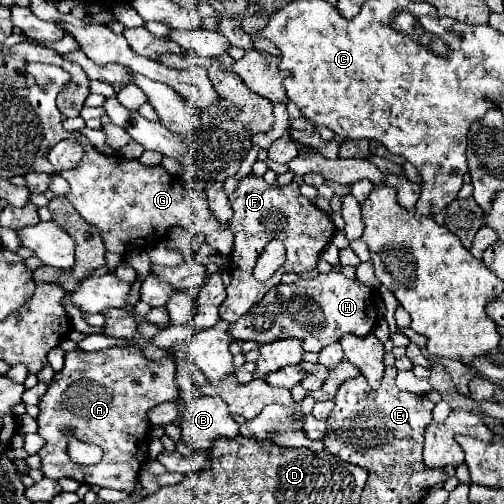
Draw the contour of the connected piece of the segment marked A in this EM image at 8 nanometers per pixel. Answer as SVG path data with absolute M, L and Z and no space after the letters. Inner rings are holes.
M136 346L100 352L68 352L64 370L56 372L40 402L38 434L46 440L46 446L38 452L42 458L42 472L52 472L48 474L52 480L72 478L88 486L134 490L140 466L148 458L150 422L146 412L172 400L178 400L178 386L174 384L174 358L170 354L156 362L146 358ZM66 426L74 428L78 440L102 448L102 460L98 464L82 466L68 458L68 442L64 436Z

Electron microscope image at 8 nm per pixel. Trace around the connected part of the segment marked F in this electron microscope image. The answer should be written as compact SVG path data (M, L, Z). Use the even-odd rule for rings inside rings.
M246 176L238 182L236 190L230 194L230 206L234 216L230 220L230 230L234 234L234 250L230 256L230 274L232 282L226 288L228 298L220 306L220 318L226 322L236 322L242 314L246 314L254 304L258 304L264 294L280 284L280 276L286 272L310 272L316 268L316 262L324 250L324 246L334 236L332 220L316 208L308 198L300 194L296 182L288 186L270 186L260 176ZM270 240L280 240L286 246L286 262L282 268L266 282L258 282L252 276L252 268L262 252L262 248Z

